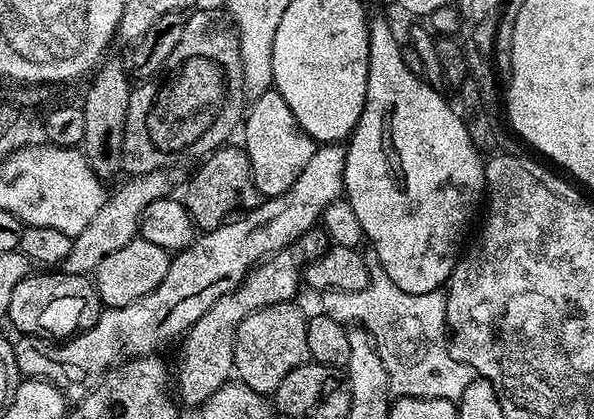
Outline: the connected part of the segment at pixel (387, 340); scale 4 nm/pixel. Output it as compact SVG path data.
M377 264L370 266L370 282L360 292L326 292L321 295L324 313L339 320L359 318L361 329L370 333L375 348L388 368L390 389L403 398L448 398L456 400L472 384L474 369L464 364L450 353L448 345L448 327L446 324L446 295L442 290L433 290L423 294L404 292Z

